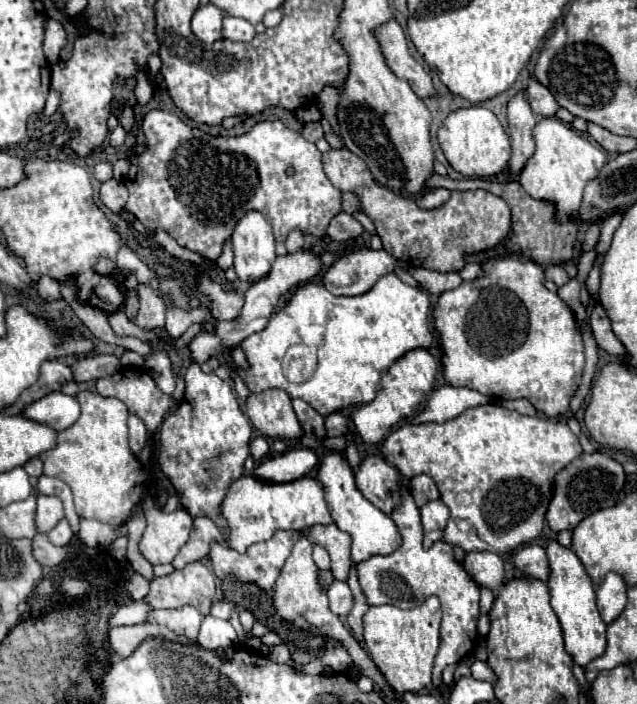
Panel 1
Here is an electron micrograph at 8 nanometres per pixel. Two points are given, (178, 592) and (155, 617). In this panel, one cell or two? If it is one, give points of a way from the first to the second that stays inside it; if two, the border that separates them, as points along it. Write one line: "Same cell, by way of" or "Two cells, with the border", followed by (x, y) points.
Two cells, with the border (154, 610), (180, 609), (185, 605), (192, 605), (193, 607), (196, 607), (198, 609), (198, 612), (200, 612), (200, 614), (203, 614), (204, 616)

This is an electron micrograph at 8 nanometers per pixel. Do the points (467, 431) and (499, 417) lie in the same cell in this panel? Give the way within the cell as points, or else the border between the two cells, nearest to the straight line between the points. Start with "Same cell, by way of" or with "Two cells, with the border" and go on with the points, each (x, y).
Same cell, by way of (475, 433), (481, 423)

